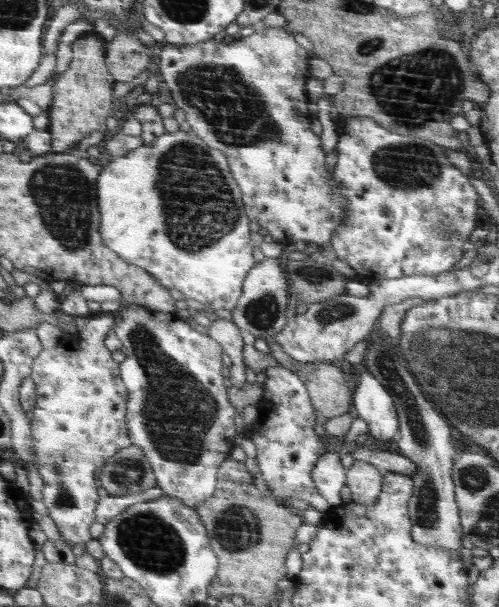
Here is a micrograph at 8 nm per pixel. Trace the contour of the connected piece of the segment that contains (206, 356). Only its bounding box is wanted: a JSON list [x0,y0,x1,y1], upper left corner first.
[115,304,236,506]

